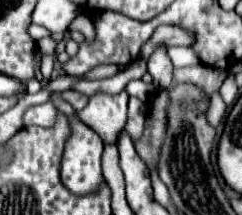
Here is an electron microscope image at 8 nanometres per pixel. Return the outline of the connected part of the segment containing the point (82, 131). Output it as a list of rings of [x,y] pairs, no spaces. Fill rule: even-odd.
[[[52,94],[52,102],[58,106],[58,110],[62,114],[68,116],[68,122],[70,122],[70,136],[64,144],[64,158],[62,158],[62,164],[60,164],[60,178],[62,178],[62,184],[76,196],[86,196],[86,194],[94,194],[102,184],[104,184],[104,176],[102,176],[102,150],[104,150],[104,144],[102,144],[102,138],[86,124],[82,124],[78,118],[76,118],[76,110],[62,102],[60,98],[56,98]]]

